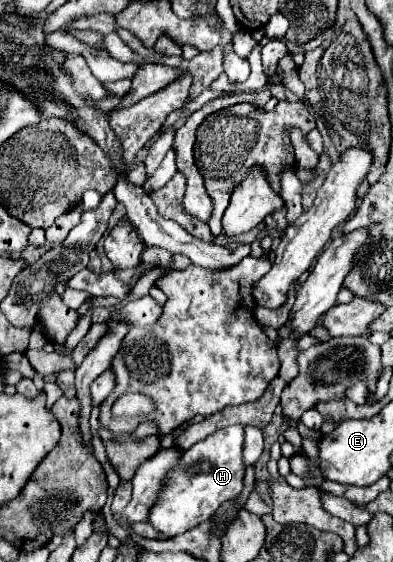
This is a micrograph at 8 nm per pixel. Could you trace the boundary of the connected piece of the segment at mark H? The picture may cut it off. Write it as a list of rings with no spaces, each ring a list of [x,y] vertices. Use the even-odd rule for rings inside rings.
[[[239,424],[223,428],[223,430],[207,436],[205,440],[193,444],[189,450],[185,450],[179,458],[179,464],[165,474],[163,488],[157,494],[157,500],[149,510],[151,526],[157,532],[161,532],[163,538],[175,538],[175,536],[199,526],[201,522],[209,520],[213,516],[213,512],[221,506],[221,502],[237,498],[243,490],[245,468],[243,468],[243,458],[241,456],[243,456],[243,426],[239,426]]]

